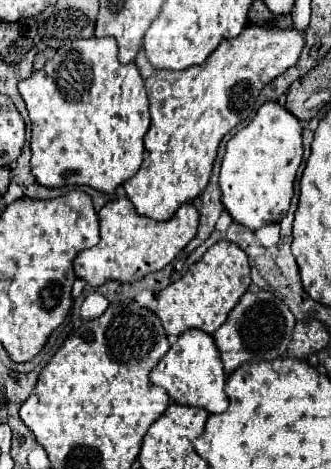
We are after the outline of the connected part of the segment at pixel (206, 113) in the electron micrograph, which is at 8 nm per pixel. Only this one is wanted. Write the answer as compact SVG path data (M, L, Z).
M249 23L237 37L223 39L201 63L183 71L157 71L145 79L151 129L145 135L141 169L123 183L137 213L167 221L183 203L193 201L207 185L221 139L249 117L261 89L297 63L305 29L279 29Z

